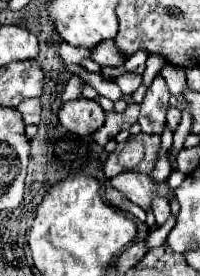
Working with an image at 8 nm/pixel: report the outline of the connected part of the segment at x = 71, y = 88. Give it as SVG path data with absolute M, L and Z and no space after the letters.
M72 75L61 93L61 100L66 102L79 98L81 96L81 88L83 88L83 82L81 82L79 75Z

